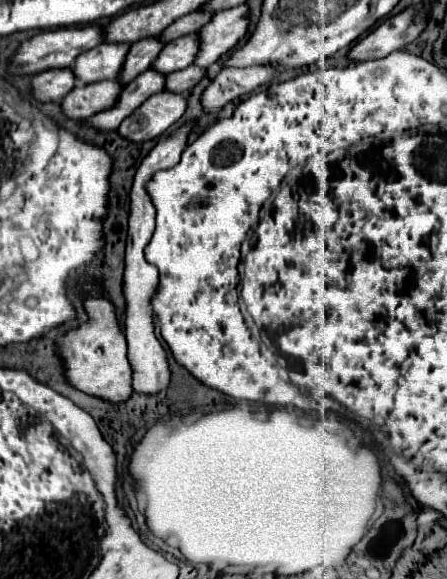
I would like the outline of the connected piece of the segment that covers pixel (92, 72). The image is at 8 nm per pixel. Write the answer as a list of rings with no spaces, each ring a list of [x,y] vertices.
[[[102,43],[100,47],[82,53],[74,63],[74,73],[78,81],[94,83],[102,79],[120,77],[128,49],[130,43]]]

